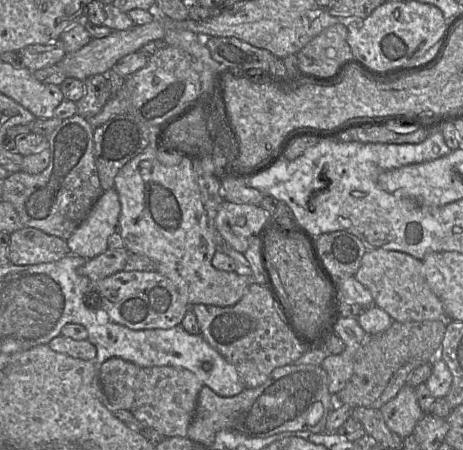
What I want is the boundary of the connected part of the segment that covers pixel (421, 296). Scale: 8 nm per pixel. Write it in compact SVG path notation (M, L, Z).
M367 251L354 277L369 290L374 305L396 322L447 320L442 302L426 282L421 260L398 251Z

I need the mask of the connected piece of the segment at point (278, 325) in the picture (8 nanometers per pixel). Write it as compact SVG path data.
M251 282L240 301L230 307L196 304L190 310L196 316L199 334L235 366L245 388L262 385L275 368L293 364L307 351L279 316L265 285Z

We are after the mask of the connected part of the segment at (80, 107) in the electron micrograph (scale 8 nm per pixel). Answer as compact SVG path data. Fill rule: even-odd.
M103 74L88 77L84 81L83 97L76 103L77 114L87 118L98 114L110 99L110 83Z

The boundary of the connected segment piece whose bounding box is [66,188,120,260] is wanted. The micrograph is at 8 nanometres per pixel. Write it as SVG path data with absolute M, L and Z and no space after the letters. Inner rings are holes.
M114 188L103 191L88 215L66 241L70 254L89 260L105 252L108 249L108 238L118 232L119 216L120 201L117 192Z

